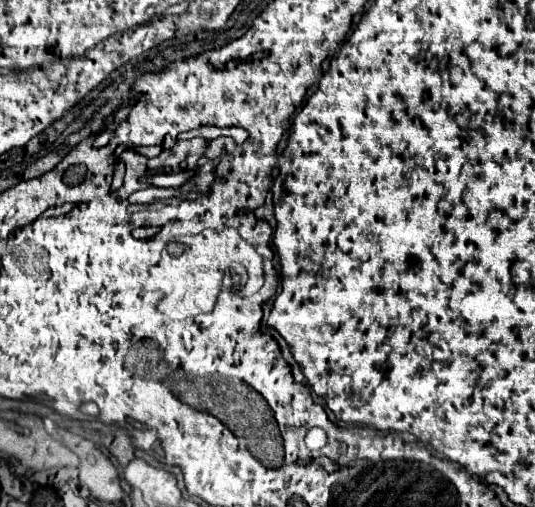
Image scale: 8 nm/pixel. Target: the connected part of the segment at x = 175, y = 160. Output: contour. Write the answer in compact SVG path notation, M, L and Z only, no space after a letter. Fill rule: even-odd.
M199 137L193 138L192 140L180 140L175 144L173 149L165 151L156 157L156 159L150 161L150 163L152 163L152 171L158 171L160 167L162 167L164 171L170 171L173 168L178 168L180 170L189 169L190 166L187 164L187 158L192 155L192 149L199 151L204 146L204 140ZM185 149L191 149L190 155L189 151L183 155Z

